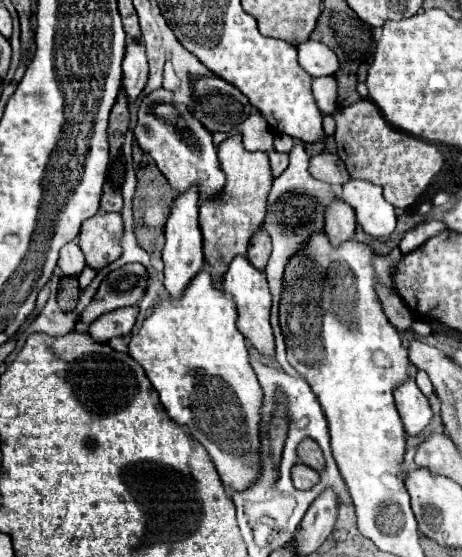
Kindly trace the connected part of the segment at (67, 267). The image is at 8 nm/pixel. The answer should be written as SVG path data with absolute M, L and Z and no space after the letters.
M68 242L62 250L60 250L60 260L58 260L58 268L66 278L74 278L80 276L80 272L84 270L86 262L84 262L84 254L80 252L78 242Z

